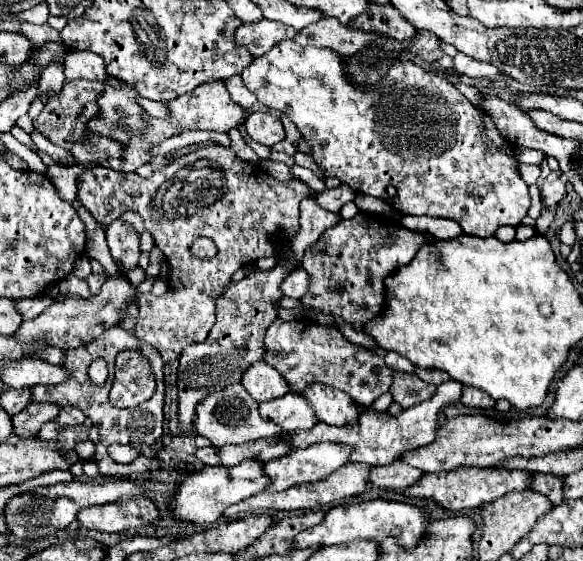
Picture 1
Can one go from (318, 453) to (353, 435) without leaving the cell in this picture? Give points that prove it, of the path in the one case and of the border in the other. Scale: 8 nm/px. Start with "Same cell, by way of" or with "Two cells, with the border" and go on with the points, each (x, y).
Two cells, with the border (292, 449), (306, 448), (321, 442), (348, 444), (353, 449), (349, 456), (350, 461)

